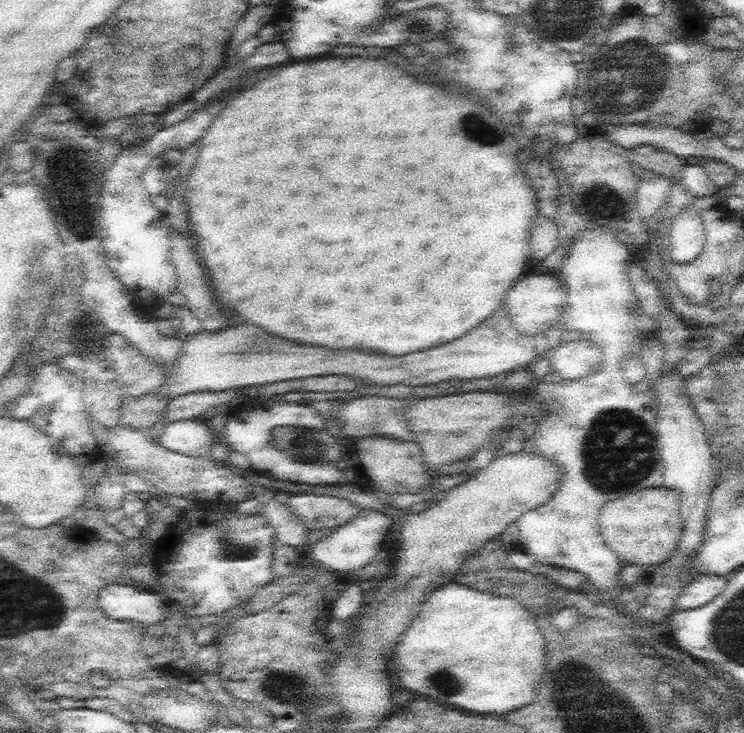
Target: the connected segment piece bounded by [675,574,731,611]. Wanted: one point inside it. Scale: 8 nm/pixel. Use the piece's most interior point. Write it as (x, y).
(700, 591)

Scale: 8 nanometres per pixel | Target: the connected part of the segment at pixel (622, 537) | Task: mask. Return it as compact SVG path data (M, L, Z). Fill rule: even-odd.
M664 486L658 488L646 488L634 494L628 494L624 498L618 500L610 500L600 514L600 528L602 528L602 536L606 540L606 544L610 544L610 548L620 556L626 558L628 562L625 564L639 564L640 566L648 566L651 564L662 564L668 561L678 549L678 540L682 535L683 517L680 512L679 492L674 489L668 489Z

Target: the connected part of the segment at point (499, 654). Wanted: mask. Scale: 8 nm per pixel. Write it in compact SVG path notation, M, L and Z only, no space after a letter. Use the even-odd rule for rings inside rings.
M452 580L448 584L437 588L427 596L426 602L422 604L422 611L418 613L411 625L406 629L402 640L395 648L397 662L400 663L402 671L398 672L401 686L408 692L418 692L422 696L430 696L433 700L442 702L444 705L458 706L462 710L474 710L484 714L508 714L516 711L526 704L530 704L536 698L538 686L546 674L546 639L538 623L534 621L534 613L526 609L515 596L494 596L492 592L482 592L481 589L470 588L465 584L458 584Z

